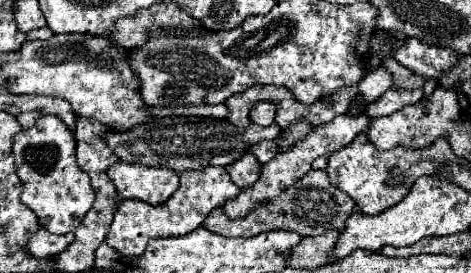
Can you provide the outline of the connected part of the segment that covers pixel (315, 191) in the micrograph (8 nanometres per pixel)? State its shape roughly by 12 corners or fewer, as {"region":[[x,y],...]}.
{"region":[[310,170],[278,198],[202,226],[244,238],[268,230],[342,230],[354,200]]}

